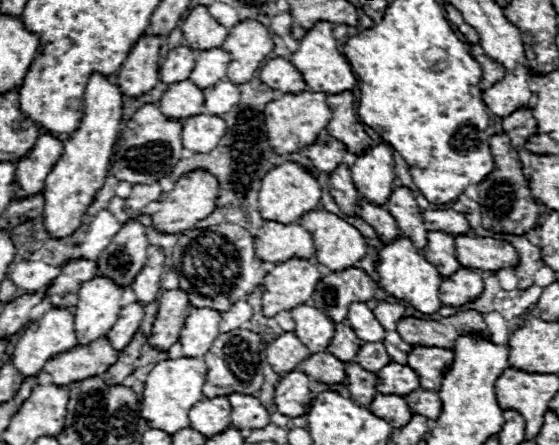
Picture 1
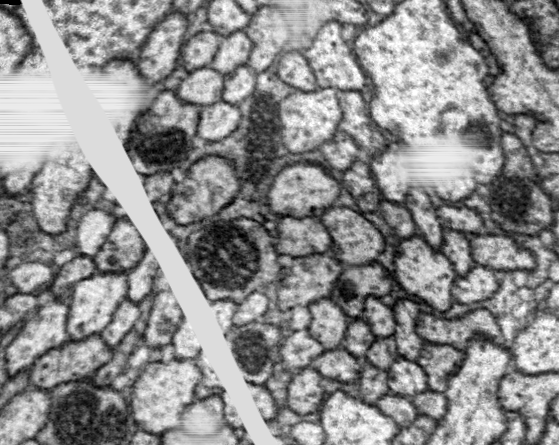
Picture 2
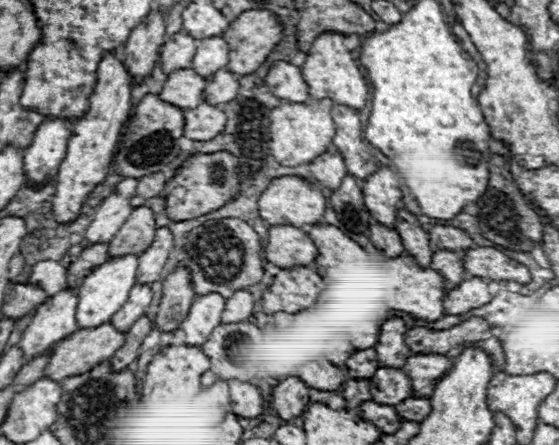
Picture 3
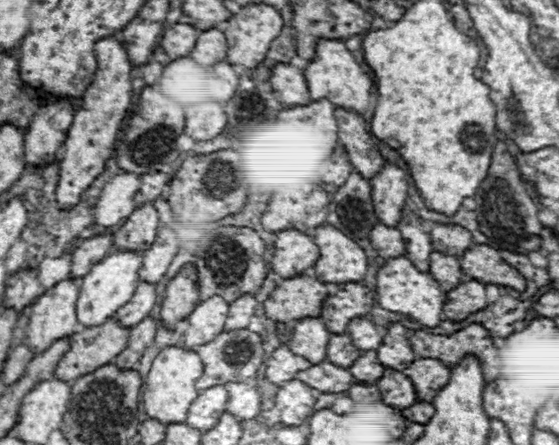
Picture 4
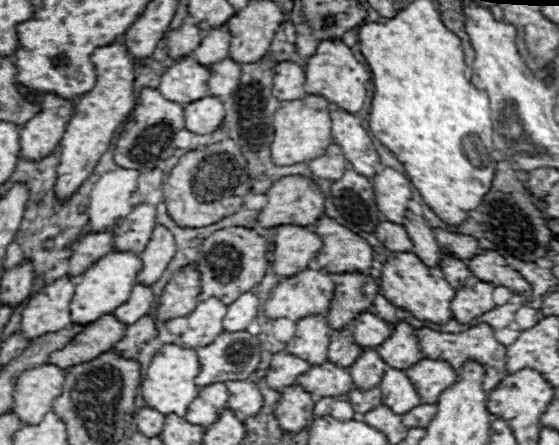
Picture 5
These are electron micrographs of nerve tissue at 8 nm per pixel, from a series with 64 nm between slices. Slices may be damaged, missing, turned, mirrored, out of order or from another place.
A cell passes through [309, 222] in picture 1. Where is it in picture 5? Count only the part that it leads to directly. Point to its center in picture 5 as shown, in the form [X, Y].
[344, 251]

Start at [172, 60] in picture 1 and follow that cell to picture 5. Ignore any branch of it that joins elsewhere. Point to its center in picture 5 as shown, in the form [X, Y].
[182, 41]

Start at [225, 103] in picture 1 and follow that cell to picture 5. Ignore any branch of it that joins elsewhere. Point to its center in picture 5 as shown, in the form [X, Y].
[223, 78]

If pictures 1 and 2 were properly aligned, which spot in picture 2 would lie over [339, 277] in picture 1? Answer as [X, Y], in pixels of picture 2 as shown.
[357, 268]

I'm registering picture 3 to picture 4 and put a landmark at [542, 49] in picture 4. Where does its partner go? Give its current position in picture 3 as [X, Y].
[536, 66]

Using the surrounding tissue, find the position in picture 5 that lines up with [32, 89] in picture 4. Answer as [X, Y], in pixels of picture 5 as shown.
[28, 99]

